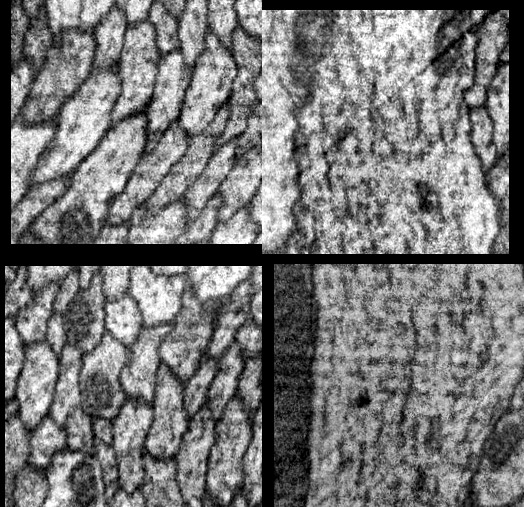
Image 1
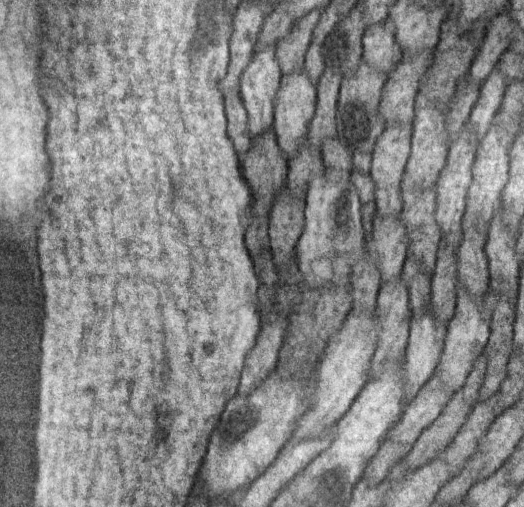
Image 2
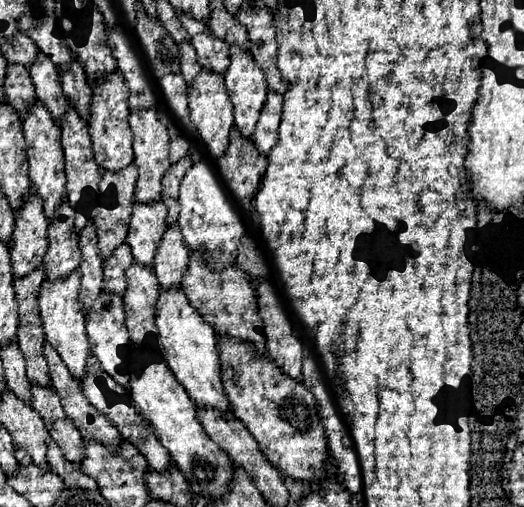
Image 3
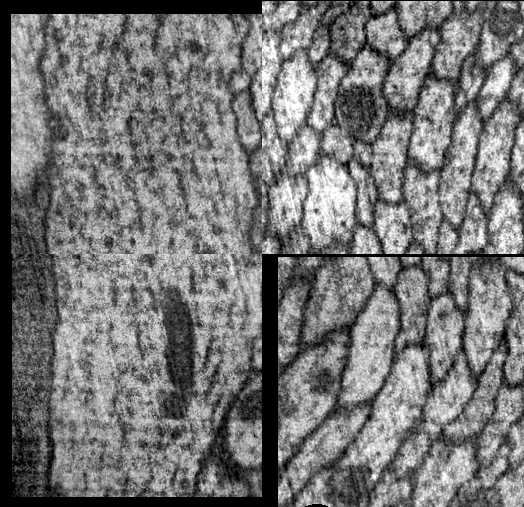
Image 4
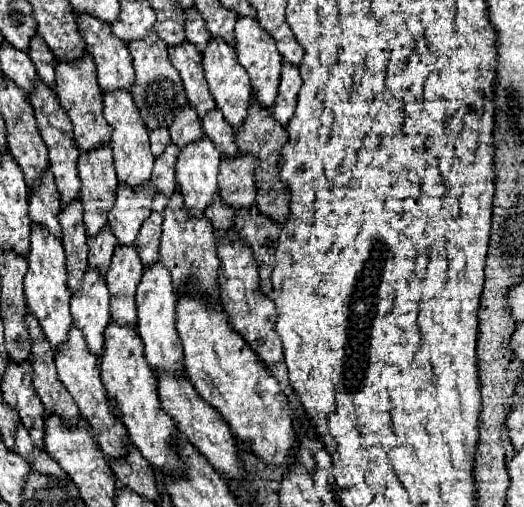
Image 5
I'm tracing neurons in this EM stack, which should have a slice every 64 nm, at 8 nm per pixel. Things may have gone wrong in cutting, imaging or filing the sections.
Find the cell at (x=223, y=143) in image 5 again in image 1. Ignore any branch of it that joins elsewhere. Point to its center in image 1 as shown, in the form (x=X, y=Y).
(x=47, y=439)

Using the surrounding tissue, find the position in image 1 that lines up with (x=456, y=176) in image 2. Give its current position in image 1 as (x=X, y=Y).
(x=199, y=442)

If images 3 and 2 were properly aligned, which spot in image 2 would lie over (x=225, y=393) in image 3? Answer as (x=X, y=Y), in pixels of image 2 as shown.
(x=315, y=401)

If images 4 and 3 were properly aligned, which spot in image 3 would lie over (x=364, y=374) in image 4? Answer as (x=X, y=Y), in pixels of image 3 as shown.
(x=191, y=363)

